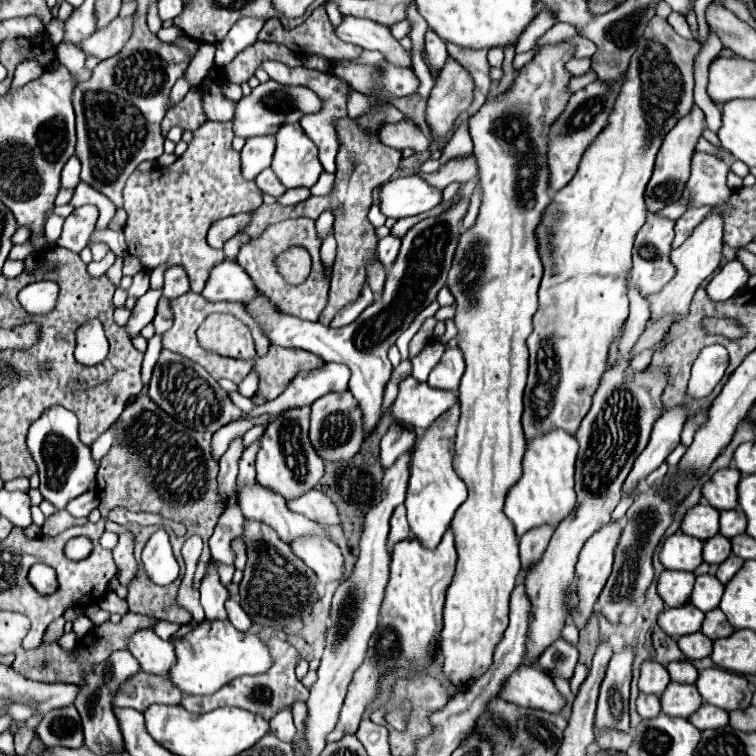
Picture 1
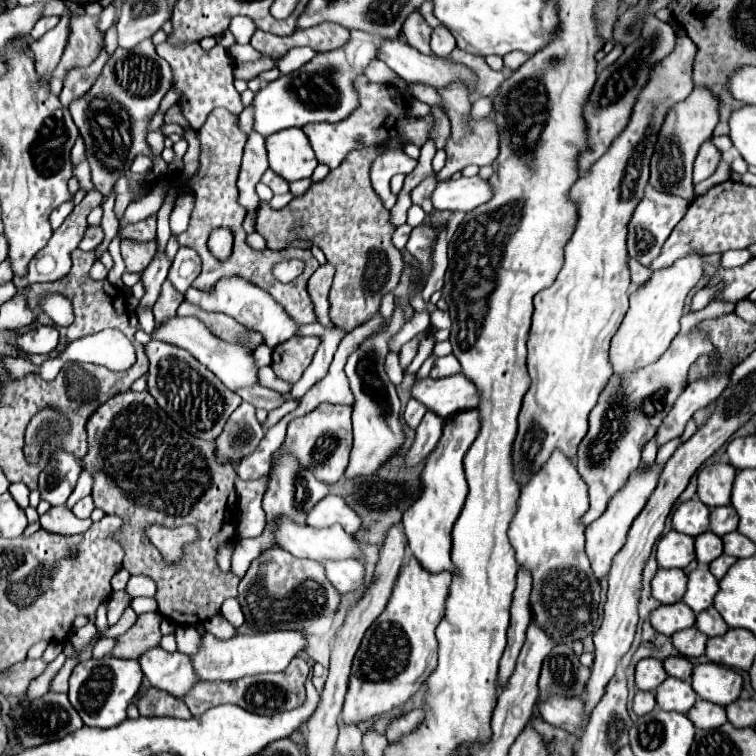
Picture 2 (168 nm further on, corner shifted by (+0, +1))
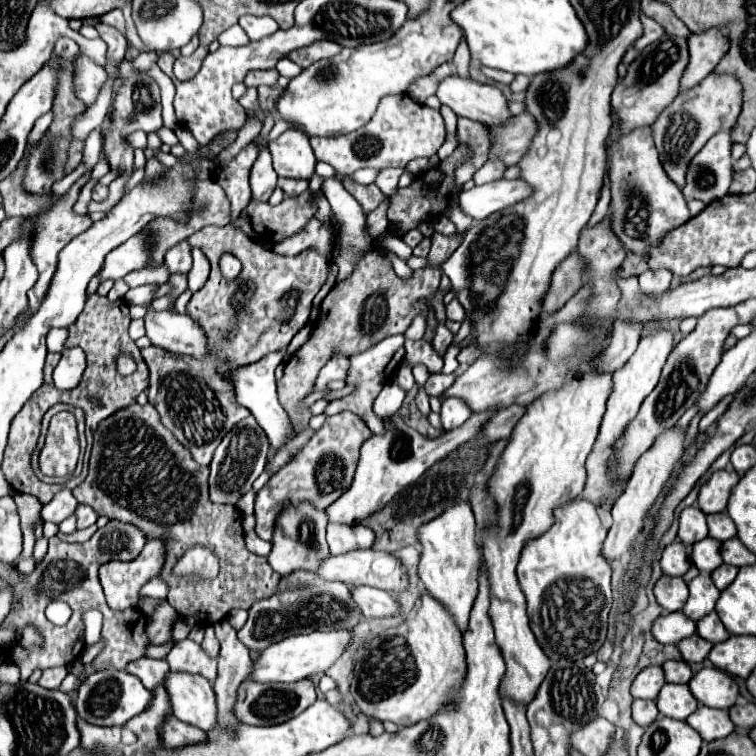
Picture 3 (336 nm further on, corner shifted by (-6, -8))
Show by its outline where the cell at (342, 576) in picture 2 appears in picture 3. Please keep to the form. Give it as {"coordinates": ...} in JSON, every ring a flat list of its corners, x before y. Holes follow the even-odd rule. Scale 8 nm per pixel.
{"coordinates":[[360,585,360,587,350,587,350,593,364,617,388,617,398,613,396,599,382,589]]}

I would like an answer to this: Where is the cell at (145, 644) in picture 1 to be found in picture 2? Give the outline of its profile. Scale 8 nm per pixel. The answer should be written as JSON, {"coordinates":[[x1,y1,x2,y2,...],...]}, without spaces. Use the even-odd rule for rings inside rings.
{"coordinates":[[160,646,150,648,140,656,140,666,148,682,162,690,172,694,174,698,184,700,188,690,200,680,196,678,192,658,180,652,164,652]]}

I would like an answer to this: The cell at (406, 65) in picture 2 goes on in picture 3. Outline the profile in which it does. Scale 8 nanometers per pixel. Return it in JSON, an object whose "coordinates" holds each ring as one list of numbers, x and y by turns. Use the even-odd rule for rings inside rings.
{"coordinates":[[448,75,438,83,436,97,456,115,470,117,486,125,498,125,510,119,508,103,494,85,482,85,470,77]]}

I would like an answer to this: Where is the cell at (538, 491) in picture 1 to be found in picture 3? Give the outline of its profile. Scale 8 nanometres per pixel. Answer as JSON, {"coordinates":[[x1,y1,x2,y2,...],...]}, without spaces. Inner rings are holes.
{"coordinates":[[576,497,556,507,552,527,530,539,520,553,516,573,526,595,530,627,538,645,552,661,562,657,584,659,596,653,606,639,608,613,612,607,612,571,600,555,606,533,596,505]]}

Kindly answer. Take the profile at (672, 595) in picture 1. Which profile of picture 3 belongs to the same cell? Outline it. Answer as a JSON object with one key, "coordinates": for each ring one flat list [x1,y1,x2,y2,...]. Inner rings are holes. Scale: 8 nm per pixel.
{"coordinates":[[662,575,654,585,654,595,658,605,666,611,680,611,688,599,688,585,682,577]]}

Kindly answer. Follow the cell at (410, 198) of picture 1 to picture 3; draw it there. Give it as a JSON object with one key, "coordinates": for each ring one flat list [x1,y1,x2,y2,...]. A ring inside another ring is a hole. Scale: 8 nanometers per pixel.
{"coordinates":[[498,179,492,183,476,185,470,191,462,191,458,205,472,219,486,219,488,215,518,203,518,199,526,199,526,195,530,195,530,187,526,187,526,183,520,179]]}

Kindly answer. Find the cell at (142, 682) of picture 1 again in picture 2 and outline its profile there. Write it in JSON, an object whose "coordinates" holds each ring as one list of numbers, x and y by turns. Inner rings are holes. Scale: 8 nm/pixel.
{"coordinates":[[148,688,148,692,138,700,138,710,140,710,140,716,174,716,174,718,192,718,188,706,170,696,170,694,164,694,156,688]]}

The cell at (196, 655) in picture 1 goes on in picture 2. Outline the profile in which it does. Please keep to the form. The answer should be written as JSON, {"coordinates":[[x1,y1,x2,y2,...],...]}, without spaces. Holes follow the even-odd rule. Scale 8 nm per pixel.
{"coordinates":[[298,630,236,634,230,640,218,640,212,634,206,634,202,638,202,648,192,658,192,662,200,680,238,680,244,676,254,676,264,672,282,672,288,668,290,660,298,656,306,646,308,646,306,634]]}

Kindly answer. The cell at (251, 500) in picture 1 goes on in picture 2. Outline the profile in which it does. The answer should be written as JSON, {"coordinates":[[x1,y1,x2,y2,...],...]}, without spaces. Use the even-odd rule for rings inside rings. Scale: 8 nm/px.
{"coordinates":[[280,518,276,522,278,544,294,554,296,558,308,560,360,560,362,550,352,534,344,532,342,526,312,528]]}

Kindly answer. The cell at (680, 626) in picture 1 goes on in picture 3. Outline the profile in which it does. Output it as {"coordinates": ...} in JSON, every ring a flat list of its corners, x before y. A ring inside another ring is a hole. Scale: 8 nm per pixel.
{"coordinates":[[682,611,678,613,662,613,654,625,652,625,652,635,660,643,672,643,678,645,682,639,690,637,696,633,696,623,688,619]]}

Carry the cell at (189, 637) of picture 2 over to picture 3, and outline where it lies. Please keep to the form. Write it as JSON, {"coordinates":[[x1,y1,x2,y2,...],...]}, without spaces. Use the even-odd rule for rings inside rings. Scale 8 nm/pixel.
{"coordinates":[[192,639,176,641,172,651,168,653,168,663,172,671,186,671,186,673,198,673,206,679,216,677,216,659,212,659,198,643]]}

